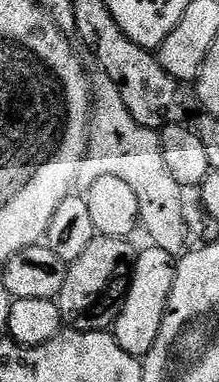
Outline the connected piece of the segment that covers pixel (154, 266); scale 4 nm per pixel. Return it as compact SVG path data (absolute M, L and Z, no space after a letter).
M147 247L139 252L122 314L118 316L118 322L112 330L116 343L120 343L120 347L124 347L128 355L141 359L148 355L148 351L152 351L156 335L160 335L162 320L166 318L166 308L174 286L175 268L176 258L168 255L168 251Z

